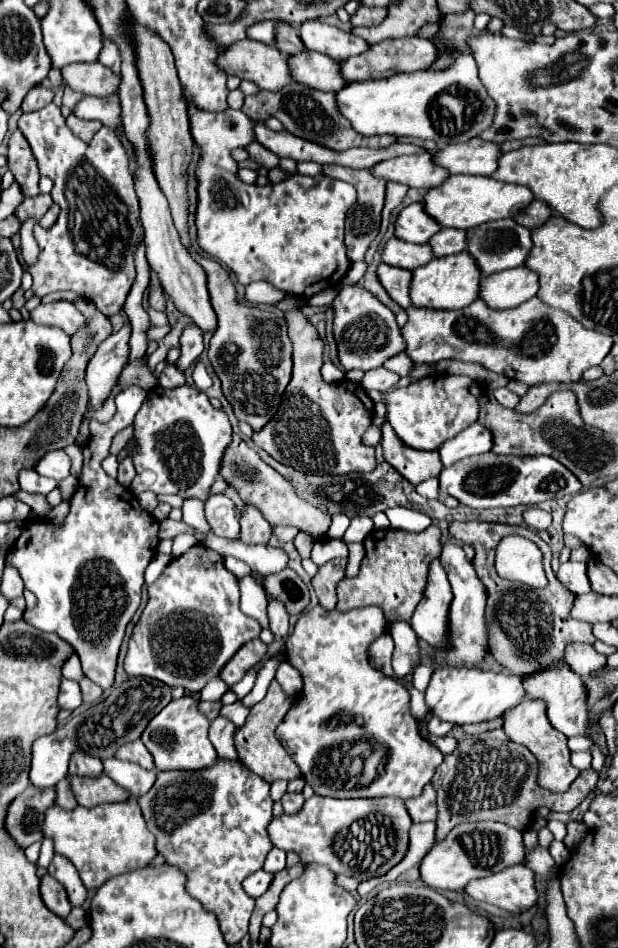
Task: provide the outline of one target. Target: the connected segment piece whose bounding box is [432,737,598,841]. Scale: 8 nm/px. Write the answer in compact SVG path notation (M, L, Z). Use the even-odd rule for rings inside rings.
M474 737L458 741L458 747L444 757L444 763L432 777L432 785L438 793L436 841L442 841L456 825L464 821L504 821L524 833L532 825L538 807L570 813L588 797L588 793L594 791L598 781L598 773L594 769L586 769L566 793L552 793L536 783L536 773L536 757L518 743Z

